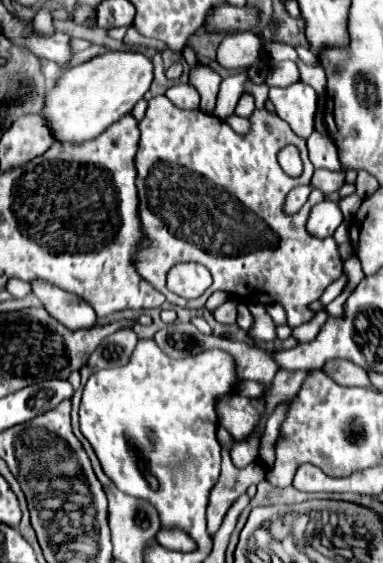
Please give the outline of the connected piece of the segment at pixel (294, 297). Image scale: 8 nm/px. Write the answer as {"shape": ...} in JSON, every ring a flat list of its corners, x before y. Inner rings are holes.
{"shape":[[164,95,150,99,146,115,140,121,140,133,140,145,136,153,136,187,140,199,138,213,146,241,144,249,138,253,138,273,172,305,178,307,200,309,214,291,226,291,246,305,256,303,268,307,272,303,280,303,286,311,290,329,308,323,316,315,316,311,310,309,310,303,318,301,324,289,342,275,342,261,338,257,338,245,333,237,318,239,306,231,310,209,324,201,322,191,314,189,298,213,288,215,284,211,286,195,298,185,308,185,314,173,314,167,308,159,306,141,294,135,288,123,284,123,284,119,280,119,276,113,270,113,266,107,252,113,252,131,248,131,248,135,238,135,216,115,204,113,200,109,178,109],[286,143,300,147,304,163,304,173,300,177,288,177,276,161,276,153],[186,261,202,263,214,277,214,283,204,291,202,297,194,301,180,299,166,289,166,271,176,263]]}

